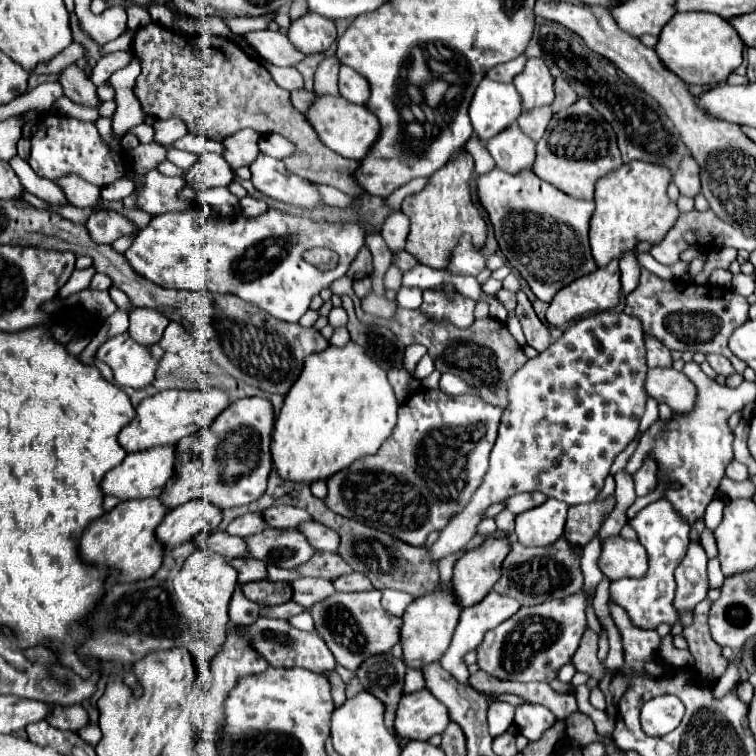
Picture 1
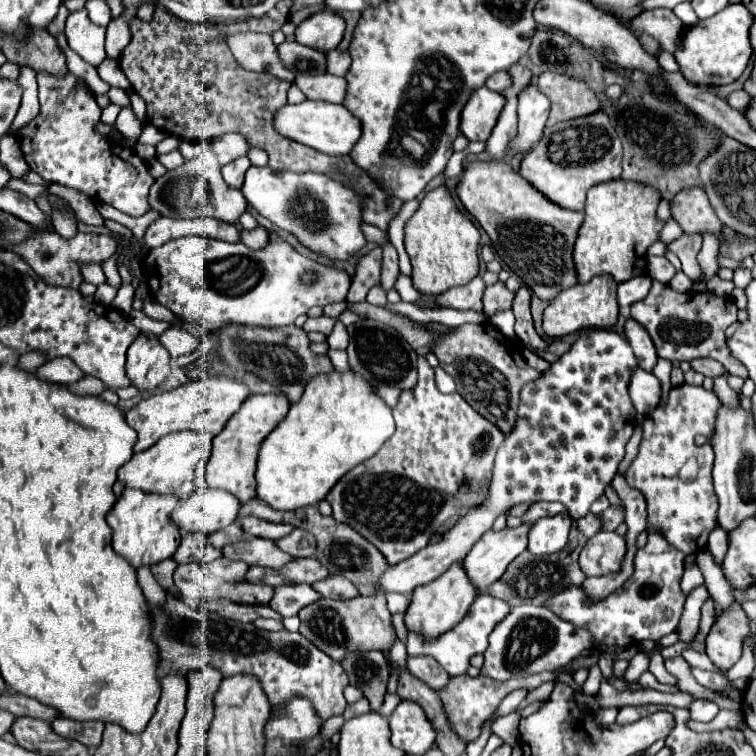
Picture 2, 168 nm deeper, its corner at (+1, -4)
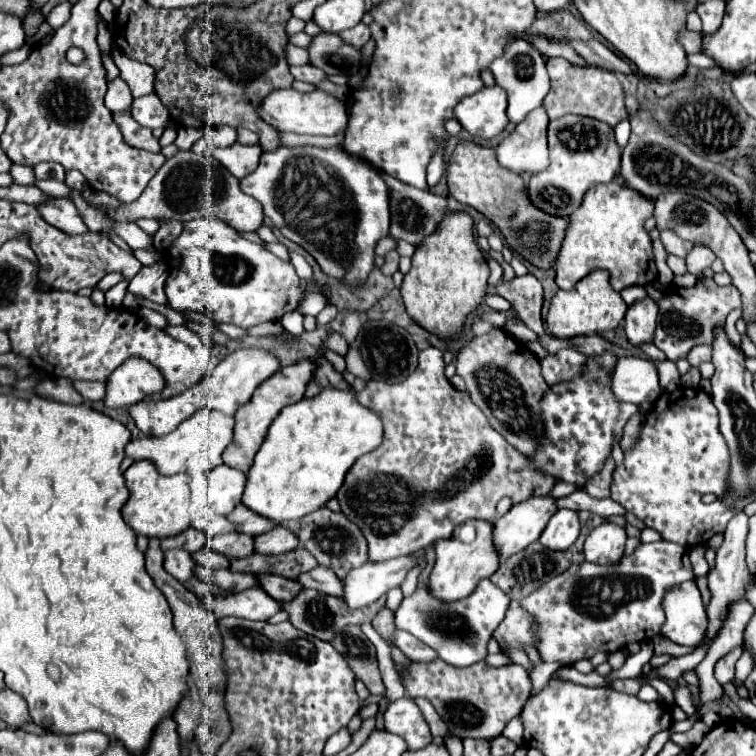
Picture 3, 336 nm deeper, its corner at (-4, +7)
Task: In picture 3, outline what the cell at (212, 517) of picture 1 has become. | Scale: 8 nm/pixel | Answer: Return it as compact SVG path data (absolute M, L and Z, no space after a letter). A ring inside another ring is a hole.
M219 465L207 473L207 501L219 515L229 515L241 503L245 475L227 465Z

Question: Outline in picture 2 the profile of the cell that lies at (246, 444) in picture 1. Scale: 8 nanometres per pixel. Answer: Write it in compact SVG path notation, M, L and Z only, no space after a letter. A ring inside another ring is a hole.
M250 394L242 408L228 420L226 428L214 438L212 458L208 462L208 486L210 488L224 488L232 492L242 504L256 496L256 458L262 440L270 434L270 430L286 416L290 402L282 394Z

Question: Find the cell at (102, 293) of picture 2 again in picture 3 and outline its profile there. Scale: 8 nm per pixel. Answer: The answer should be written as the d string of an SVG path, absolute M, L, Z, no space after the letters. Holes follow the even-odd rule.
M129 279L125 281L121 281L121 283L117 283L115 287L111 287L107 293L105 293L105 302L107 307L121 307L121 301L123 301L123 297L125 297L125 293L127 293L127 285L129 285Z

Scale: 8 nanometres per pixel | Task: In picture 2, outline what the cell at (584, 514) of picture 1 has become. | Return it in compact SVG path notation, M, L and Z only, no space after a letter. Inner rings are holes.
M586 514L578 520L578 528L586 538L592 538L602 530L602 514Z

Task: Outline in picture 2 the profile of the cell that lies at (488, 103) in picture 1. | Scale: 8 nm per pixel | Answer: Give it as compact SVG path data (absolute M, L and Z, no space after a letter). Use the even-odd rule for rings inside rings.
M486 86L474 90L460 116L460 132L468 140L486 142L502 108L504 100L498 92L492 92Z

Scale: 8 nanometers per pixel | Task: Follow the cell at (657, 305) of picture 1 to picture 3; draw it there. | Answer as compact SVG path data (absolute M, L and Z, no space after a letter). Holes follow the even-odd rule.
M707 279L693 287L673 287L669 293L657 299L657 305L659 305L659 315L657 315L657 331L653 343L661 351L665 351L667 359L677 361L681 357L687 357L687 353L695 345L713 343L713 331L725 325L725 319L733 309L741 307L741 293L733 285L719 287L713 279Z

